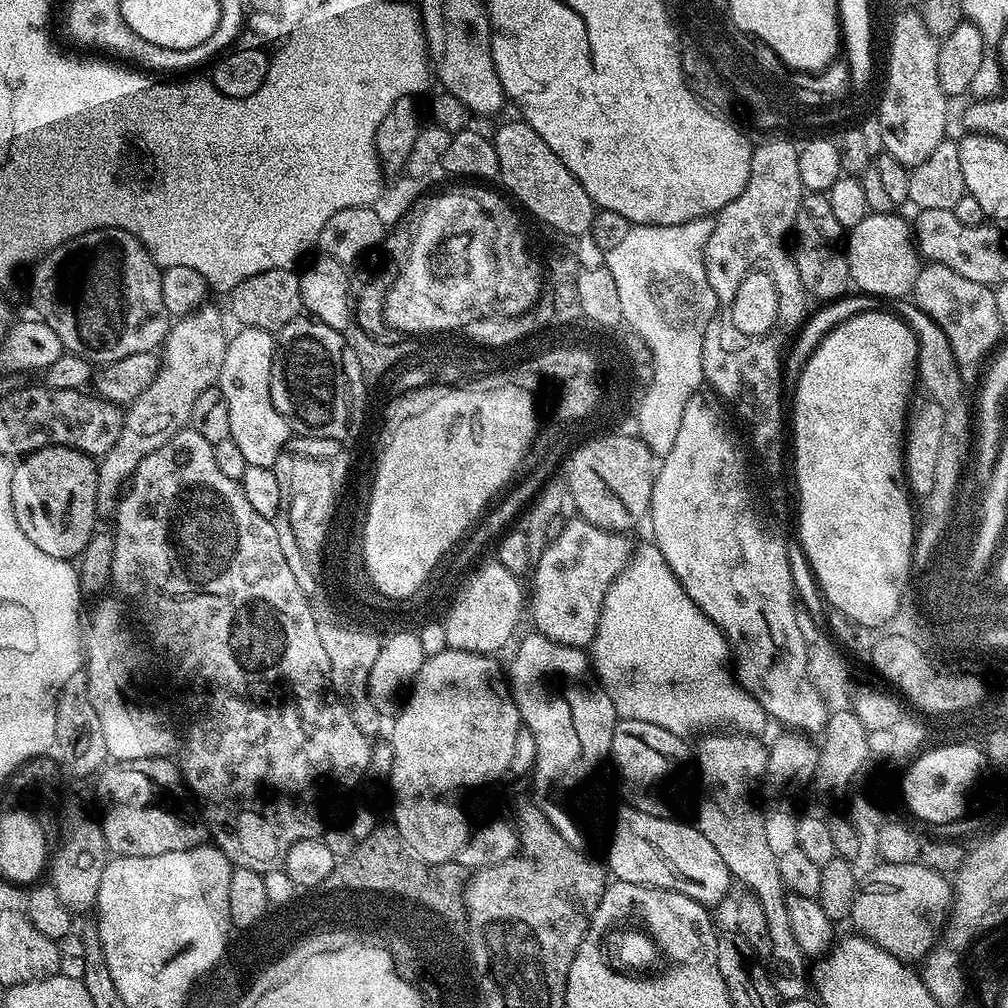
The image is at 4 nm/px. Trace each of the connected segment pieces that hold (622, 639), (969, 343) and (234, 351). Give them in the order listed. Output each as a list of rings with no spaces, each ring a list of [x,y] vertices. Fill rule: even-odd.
[[[652,542],[635,549],[627,568],[618,574],[604,599],[596,636],[590,645],[590,659],[608,697],[614,702],[617,717],[638,722],[654,722],[676,736],[687,737],[695,728],[712,730],[723,726],[741,734],[760,734],[766,722],[762,706],[737,683],[730,667],[728,640],[718,625],[688,596]]]
[[[925,263],[910,296],[922,311],[938,322],[961,366],[978,363],[999,342],[1000,331],[1005,331],[1006,325],[998,319],[995,291],[989,285],[970,282],[970,278],[954,274],[950,266]]]
[[[241,327],[239,331],[236,337],[233,335],[228,341],[218,381],[218,387],[222,394],[226,394],[226,402],[230,405],[230,438],[238,442],[238,450],[242,450],[242,458],[246,458],[248,466],[275,469],[278,454],[290,439],[288,420],[278,414],[270,398],[276,336],[257,328]]]

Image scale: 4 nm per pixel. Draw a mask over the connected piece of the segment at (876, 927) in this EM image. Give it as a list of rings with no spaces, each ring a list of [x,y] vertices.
[[[883,862],[877,863],[877,868],[869,874],[868,877],[863,877],[862,883],[859,885],[856,897],[854,898],[854,906],[852,907],[852,914],[850,917],[850,924],[853,924],[855,931],[861,936],[865,936],[867,940],[873,940],[882,950],[889,952],[894,958],[905,962],[913,962],[912,960],[917,960],[917,962],[923,961],[927,957],[928,953],[936,947],[938,943],[938,937],[942,932],[942,925],[949,919],[950,909],[954,903],[954,888],[950,883],[949,877],[940,872],[936,872],[933,869],[926,867],[921,862],[914,864],[886,864]]]

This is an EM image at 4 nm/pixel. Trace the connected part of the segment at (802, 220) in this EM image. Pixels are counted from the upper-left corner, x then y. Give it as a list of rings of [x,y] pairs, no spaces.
[[[808,192],[798,206],[791,254],[802,282],[815,299],[817,296],[820,302],[831,302],[849,295],[853,283],[846,251],[846,230],[834,218],[833,207],[825,193]]]

